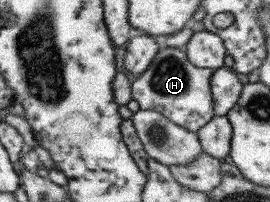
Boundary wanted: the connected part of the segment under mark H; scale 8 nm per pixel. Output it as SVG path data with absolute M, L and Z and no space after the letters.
M162 48L151 66L133 82L133 98L143 110L154 110L174 123L199 132L217 116L213 100L212 68L198 68L182 48Z

